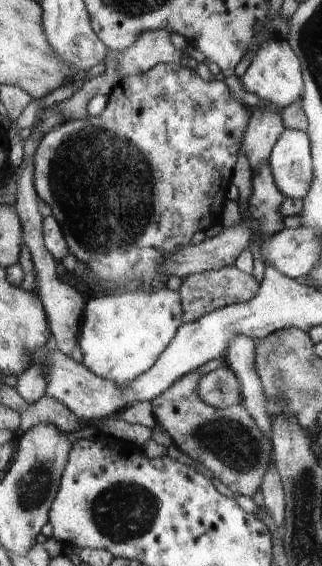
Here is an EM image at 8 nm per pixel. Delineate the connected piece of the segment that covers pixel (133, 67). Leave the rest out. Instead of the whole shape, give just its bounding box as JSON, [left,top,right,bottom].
[123,26,186,78]

